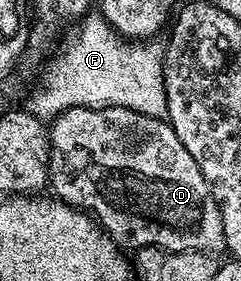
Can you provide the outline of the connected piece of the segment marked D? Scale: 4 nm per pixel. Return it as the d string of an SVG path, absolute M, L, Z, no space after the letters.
M72 107L54 115L47 127L49 136L49 178L48 186L53 186L53 195L62 199L67 205L88 213L103 230L122 249L139 247L162 247L165 251L204 251L220 252L225 245L223 233L223 217L219 213L219 205L209 188L209 182L203 177L199 165L195 165L195 157L183 149L183 141L175 137L175 129L164 118L156 119L143 113L135 113L135 109L126 107Z

